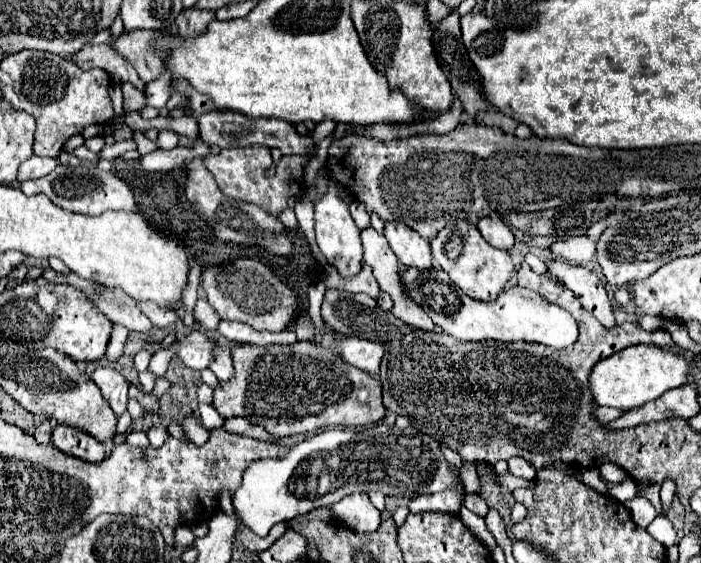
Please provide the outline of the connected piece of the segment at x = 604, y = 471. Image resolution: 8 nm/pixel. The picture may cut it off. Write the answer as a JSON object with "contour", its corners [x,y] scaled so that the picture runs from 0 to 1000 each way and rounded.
{"contour":[[[863,822],[863,826],[857,826],[857,847],[860,847],[863,854],[869,854],[869,858],[889,858],[889,854],[894,854],[894,851],[906,854],[892,833],[880,829],[877,822]]]}

